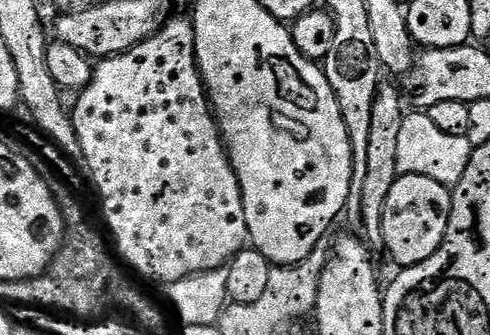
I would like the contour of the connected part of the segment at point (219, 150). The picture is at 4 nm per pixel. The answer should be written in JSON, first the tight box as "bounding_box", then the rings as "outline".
{"bounding_box":[70,18,248,285],"outline":[[[190,18],[175,19],[164,26],[162,31],[150,35],[133,49],[120,55],[108,55],[94,64],[91,81],[87,87],[78,92],[79,99],[70,108],[71,120],[75,123],[77,137],[83,146],[82,158],[87,159],[87,167],[91,170],[91,179],[103,198],[103,215],[107,218],[107,227],[111,230],[114,250],[118,258],[128,263],[139,275],[147,279],[156,279],[160,285],[173,281],[181,281],[190,275],[212,271],[218,267],[227,267],[238,251],[244,250],[248,242],[245,225],[245,205],[241,185],[237,181],[237,173],[233,169],[227,149],[223,146],[223,137],[219,133],[219,124],[215,121],[215,113],[211,109],[211,100],[207,98],[207,89],[203,86],[203,78],[195,56],[195,25]]]}

